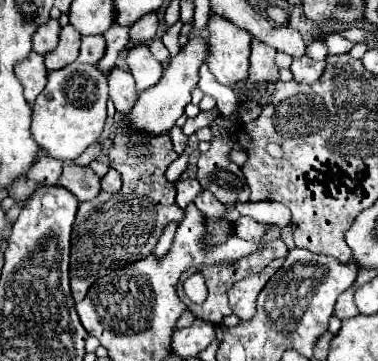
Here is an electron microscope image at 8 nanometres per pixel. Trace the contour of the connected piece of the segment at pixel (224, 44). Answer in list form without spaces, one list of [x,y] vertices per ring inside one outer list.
[[[209,19],[209,71],[225,87],[235,87],[249,77],[251,35],[233,27],[227,19]]]

